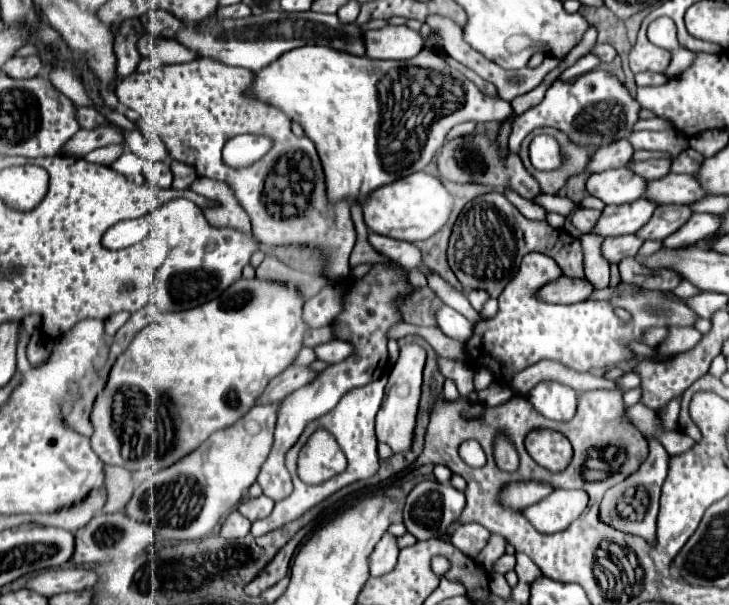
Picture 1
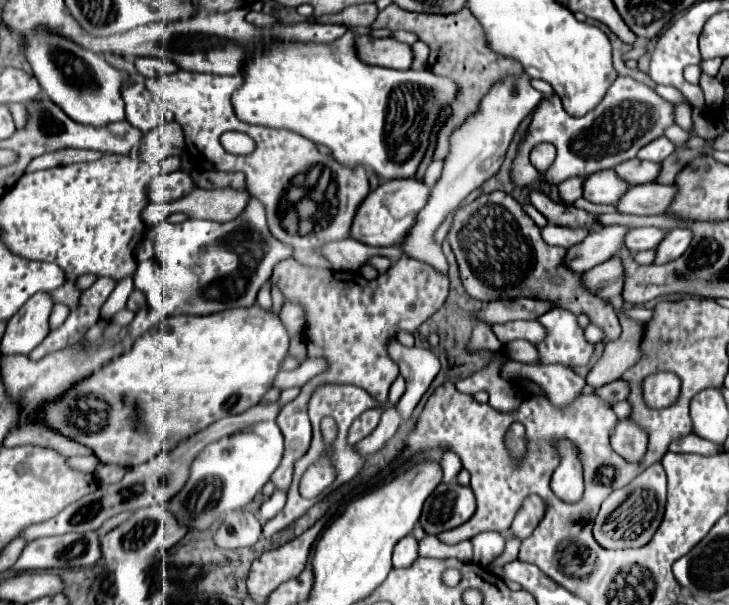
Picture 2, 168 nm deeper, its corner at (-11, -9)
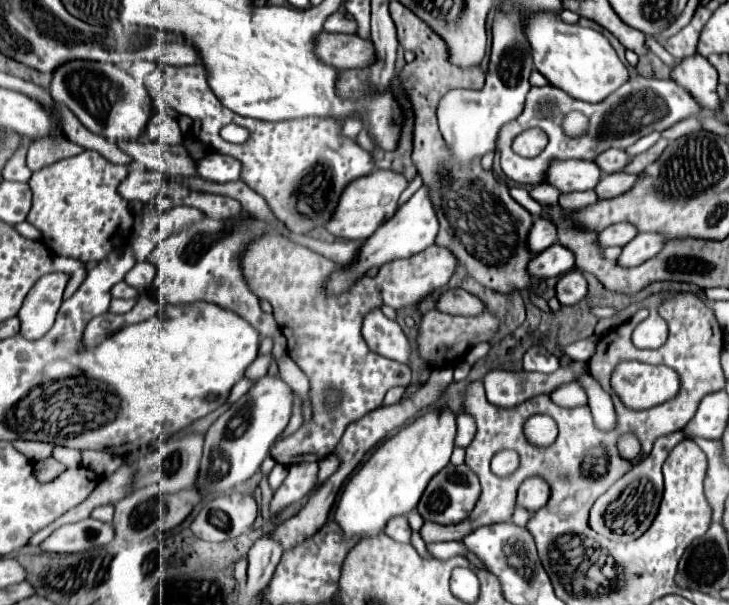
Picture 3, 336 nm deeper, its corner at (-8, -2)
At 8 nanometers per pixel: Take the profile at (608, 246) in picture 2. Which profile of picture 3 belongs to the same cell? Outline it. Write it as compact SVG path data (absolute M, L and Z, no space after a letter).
M559 243L551 245L547 251L541 251L537 259L533 259L533 273L541 279L549 277L561 277L563 273L571 271L575 267L575 253Z

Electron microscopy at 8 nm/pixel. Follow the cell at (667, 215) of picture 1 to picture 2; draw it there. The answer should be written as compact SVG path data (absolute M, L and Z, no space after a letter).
M632 228L632 232L624 236L624 246L630 252L652 250L660 244L664 236L666 236L666 230L660 230L660 228Z

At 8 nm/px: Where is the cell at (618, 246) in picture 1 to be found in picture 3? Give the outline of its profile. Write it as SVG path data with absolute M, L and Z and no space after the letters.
M579 269L565 273L557 281L557 299L561 301L561 305L579 303L587 295L587 291L589 291L587 279L585 279L585 275Z

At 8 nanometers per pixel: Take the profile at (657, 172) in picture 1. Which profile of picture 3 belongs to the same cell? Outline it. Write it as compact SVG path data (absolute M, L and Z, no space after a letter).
M611 149L609 153L601 153L601 157L597 157L595 163L601 167L603 173L617 173L617 171L623 171L629 161L631 157L625 151Z

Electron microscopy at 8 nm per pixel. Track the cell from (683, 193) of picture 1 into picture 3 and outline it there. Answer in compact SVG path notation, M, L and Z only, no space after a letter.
M611 173L611 175L605 175L601 179L601 185L597 185L597 197L599 199L613 199L613 197L619 197L627 191L631 191L635 185L637 185L639 177L637 175L629 175L629 173Z

